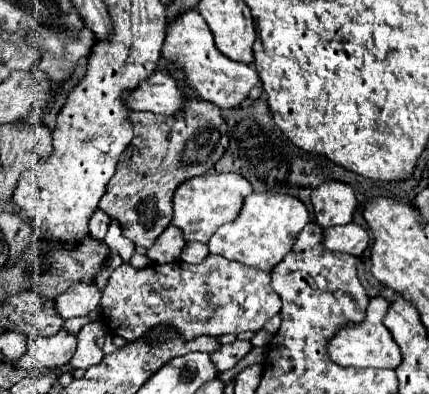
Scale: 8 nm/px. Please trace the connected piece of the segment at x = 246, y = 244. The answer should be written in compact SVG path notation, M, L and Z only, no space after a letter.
M251 192L243 200L241 214L233 222L219 226L217 232L211 236L209 252L263 272L271 272L293 248L299 232L307 222L309 222L309 212L301 200L289 194Z

